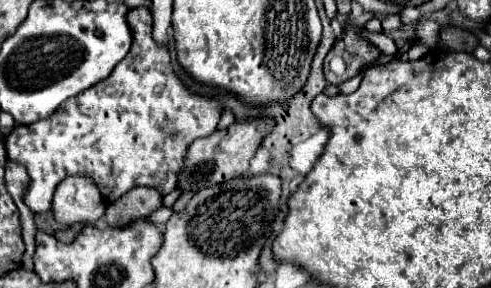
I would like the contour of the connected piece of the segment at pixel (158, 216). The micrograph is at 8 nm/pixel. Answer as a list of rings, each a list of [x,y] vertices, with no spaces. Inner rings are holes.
[[[159,208],[159,210],[155,210],[153,214],[149,214],[149,222],[153,222],[153,224],[157,224],[157,226],[163,226],[167,220],[169,220],[169,216],[173,214],[173,210],[171,208]]]

